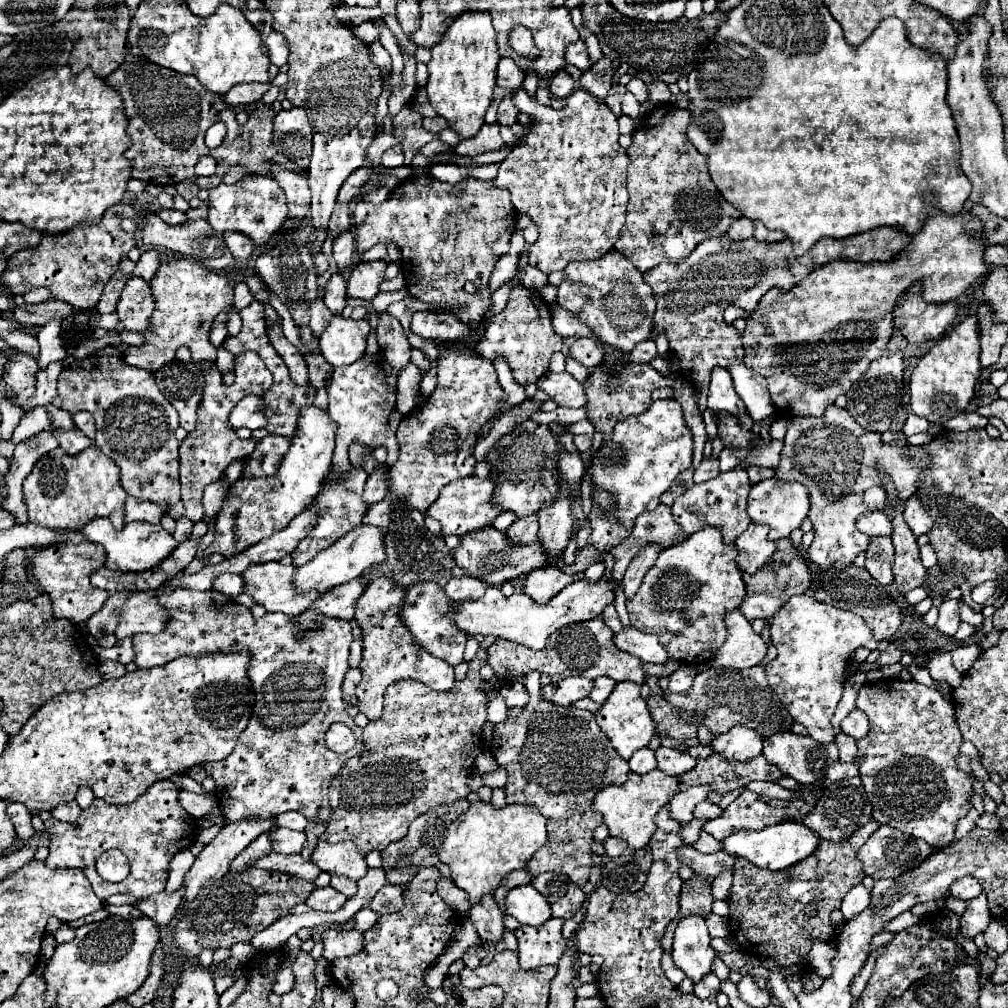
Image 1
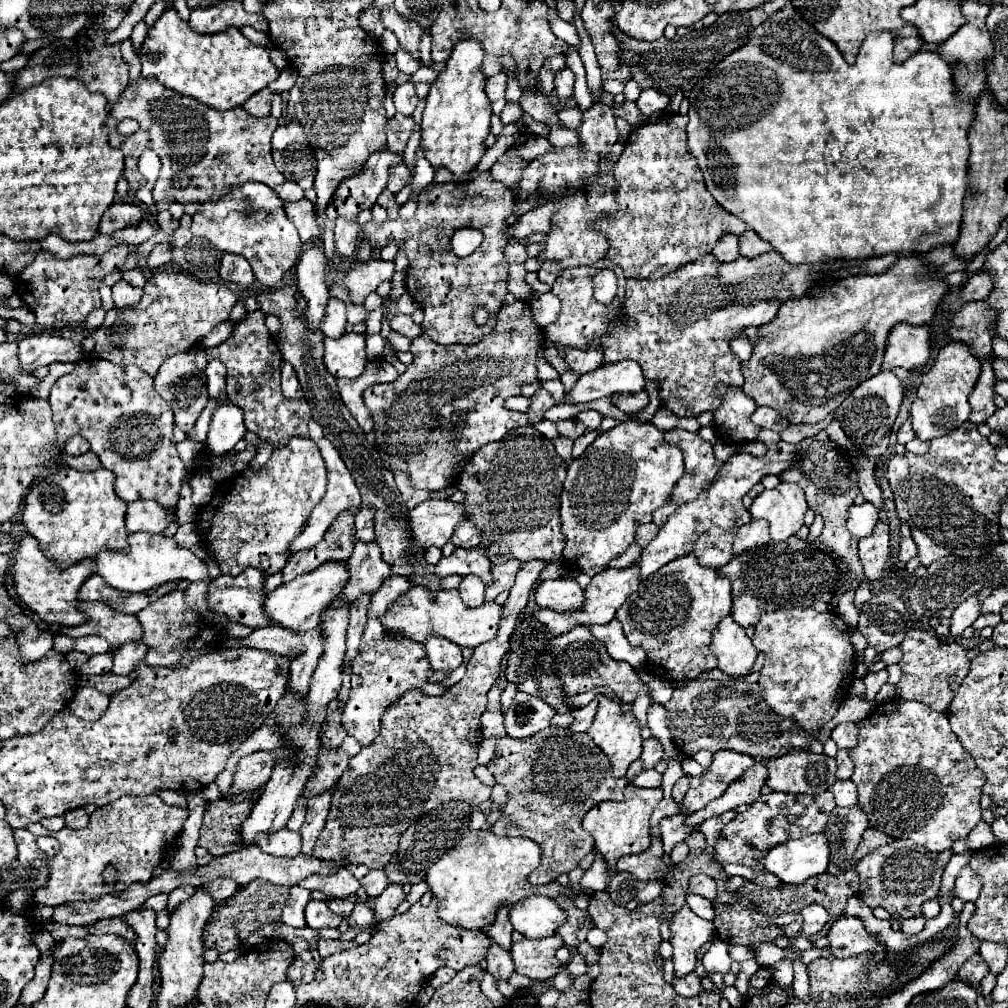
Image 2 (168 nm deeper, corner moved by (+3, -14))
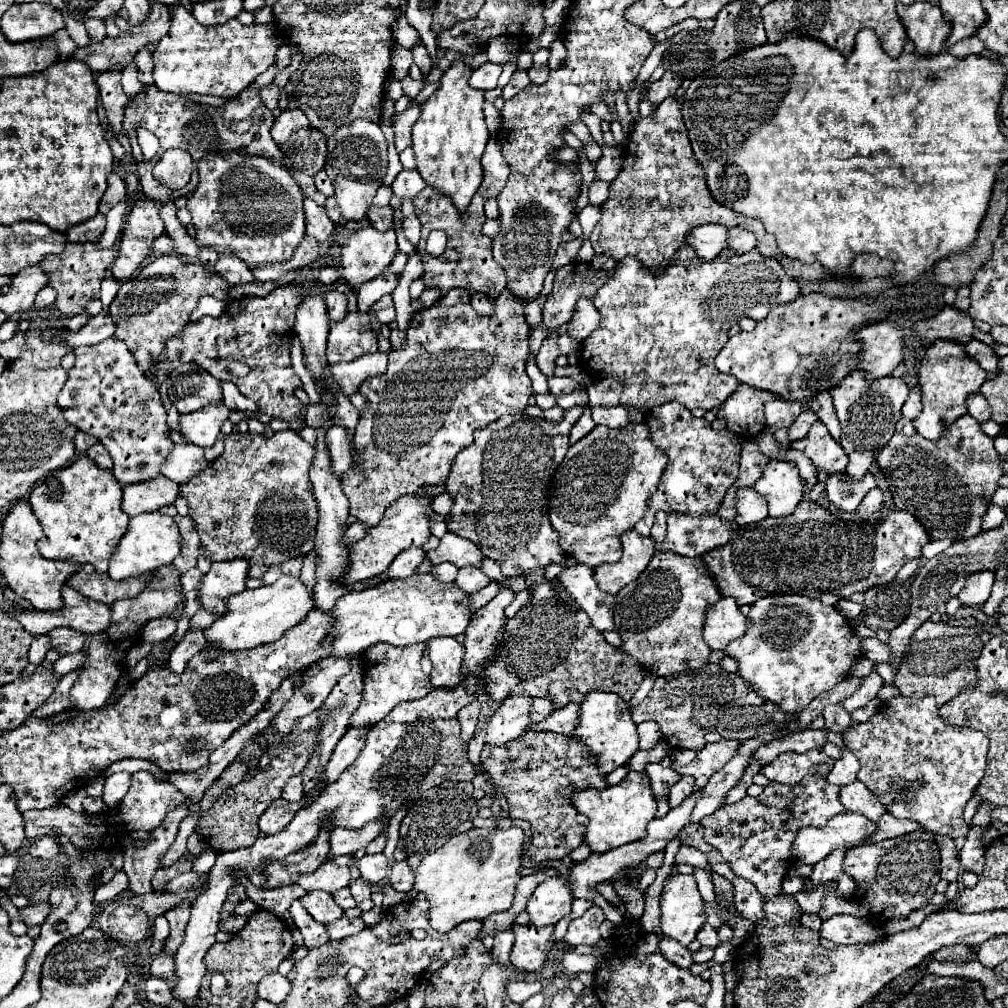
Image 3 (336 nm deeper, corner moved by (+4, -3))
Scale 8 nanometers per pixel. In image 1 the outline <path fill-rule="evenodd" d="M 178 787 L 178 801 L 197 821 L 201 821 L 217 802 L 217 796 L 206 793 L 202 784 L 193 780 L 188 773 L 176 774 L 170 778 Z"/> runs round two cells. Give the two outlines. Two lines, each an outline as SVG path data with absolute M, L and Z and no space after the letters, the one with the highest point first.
M188 773L176 774L170 779L174 785L178 787L178 789L187 790L196 794L206 793L205 790L203 790L202 784L199 784L199 782L193 780L193 778L191 778Z
M178 789L178 801L189 815L196 818L197 821L201 821L217 802L217 796L209 793L196 794Z

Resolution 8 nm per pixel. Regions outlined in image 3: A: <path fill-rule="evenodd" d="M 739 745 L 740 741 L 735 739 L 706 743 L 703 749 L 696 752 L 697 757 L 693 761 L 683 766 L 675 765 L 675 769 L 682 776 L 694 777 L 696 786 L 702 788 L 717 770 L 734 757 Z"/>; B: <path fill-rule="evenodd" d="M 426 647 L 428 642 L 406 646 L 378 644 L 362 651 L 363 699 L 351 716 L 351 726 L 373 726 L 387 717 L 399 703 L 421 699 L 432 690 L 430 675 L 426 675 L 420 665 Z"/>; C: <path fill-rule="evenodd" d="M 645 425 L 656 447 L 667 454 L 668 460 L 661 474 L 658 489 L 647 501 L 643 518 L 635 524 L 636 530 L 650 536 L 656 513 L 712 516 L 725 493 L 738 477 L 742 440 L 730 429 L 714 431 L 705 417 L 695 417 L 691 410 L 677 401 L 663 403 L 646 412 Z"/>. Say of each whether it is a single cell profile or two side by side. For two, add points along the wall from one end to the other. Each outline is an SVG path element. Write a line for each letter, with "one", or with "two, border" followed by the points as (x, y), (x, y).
A: one
B: one
C: one

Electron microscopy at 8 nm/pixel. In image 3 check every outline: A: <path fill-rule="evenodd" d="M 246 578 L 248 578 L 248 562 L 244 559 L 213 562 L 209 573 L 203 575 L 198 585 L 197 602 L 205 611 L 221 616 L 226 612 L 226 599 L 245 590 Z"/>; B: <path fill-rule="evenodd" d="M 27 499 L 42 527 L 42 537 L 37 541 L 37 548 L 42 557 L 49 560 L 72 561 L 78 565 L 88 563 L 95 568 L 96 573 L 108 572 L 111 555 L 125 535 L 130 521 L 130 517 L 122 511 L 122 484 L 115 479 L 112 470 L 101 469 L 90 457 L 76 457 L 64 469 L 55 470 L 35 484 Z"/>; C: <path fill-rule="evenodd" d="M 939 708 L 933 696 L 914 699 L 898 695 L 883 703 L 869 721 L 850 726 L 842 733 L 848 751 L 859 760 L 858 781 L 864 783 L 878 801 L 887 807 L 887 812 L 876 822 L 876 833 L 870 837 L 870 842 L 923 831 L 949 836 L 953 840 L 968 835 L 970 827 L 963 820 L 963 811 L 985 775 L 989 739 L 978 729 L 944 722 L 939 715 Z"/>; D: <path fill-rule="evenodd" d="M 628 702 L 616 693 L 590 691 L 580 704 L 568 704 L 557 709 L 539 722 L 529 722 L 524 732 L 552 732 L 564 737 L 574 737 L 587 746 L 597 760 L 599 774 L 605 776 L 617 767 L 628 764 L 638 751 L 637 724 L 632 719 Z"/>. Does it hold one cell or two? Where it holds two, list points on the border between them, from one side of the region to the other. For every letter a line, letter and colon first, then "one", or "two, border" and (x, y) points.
A: one
B: one
C: two, border (887, 812), (899, 818), (911, 818), (925, 830)
D: two, border (580, 704), (578, 707), (578, 720), (572, 730), (572, 735)

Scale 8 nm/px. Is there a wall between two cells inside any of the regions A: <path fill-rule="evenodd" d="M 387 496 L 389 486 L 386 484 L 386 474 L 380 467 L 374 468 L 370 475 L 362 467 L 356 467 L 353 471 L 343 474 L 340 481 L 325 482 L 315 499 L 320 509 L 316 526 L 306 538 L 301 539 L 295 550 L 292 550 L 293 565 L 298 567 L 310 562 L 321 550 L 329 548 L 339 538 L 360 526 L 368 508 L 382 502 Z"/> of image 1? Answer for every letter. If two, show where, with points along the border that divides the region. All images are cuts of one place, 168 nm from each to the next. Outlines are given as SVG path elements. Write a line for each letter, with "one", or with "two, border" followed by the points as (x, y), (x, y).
A: two, border (368, 475), (361, 496), (370, 506)

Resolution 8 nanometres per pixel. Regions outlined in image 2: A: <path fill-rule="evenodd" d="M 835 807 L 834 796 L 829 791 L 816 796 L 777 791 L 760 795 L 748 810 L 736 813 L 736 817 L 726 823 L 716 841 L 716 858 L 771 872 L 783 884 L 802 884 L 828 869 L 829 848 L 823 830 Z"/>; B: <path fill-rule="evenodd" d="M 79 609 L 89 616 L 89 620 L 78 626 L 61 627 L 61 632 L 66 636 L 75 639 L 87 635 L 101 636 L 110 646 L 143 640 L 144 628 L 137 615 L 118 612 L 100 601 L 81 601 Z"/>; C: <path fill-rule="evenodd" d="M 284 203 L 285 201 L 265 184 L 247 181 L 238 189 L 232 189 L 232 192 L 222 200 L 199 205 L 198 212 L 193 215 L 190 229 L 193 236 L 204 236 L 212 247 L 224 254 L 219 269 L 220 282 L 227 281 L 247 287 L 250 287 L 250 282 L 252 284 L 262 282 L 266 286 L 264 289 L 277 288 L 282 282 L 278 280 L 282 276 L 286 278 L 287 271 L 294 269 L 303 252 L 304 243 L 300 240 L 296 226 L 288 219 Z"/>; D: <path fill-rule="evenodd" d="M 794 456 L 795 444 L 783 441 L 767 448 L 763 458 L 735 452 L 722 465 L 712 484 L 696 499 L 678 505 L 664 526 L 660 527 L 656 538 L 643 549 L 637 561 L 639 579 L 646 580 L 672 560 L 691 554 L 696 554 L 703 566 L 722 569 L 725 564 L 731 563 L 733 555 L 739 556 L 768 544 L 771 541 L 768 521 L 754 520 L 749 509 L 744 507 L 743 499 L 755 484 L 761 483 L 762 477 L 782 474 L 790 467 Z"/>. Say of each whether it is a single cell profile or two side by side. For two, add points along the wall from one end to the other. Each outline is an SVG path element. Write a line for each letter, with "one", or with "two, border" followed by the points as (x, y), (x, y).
A: two, border (822, 833), (809, 833), (774, 844), (757, 861), (763, 870)
B: one
C: two, border (223, 253), (228, 251), (241, 255), (249, 264), (255, 281)
D: two, border (753, 519), (745, 523), (735, 534), (732, 542), (733, 554)

